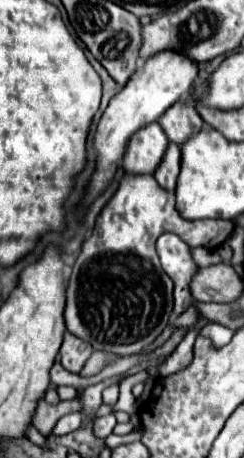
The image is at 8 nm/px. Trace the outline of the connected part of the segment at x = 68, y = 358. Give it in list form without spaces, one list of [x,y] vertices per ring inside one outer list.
[[[65,333],[65,339],[59,351],[59,359],[67,371],[79,373],[91,353],[93,353],[93,347],[89,343],[73,337],[71,333]]]

